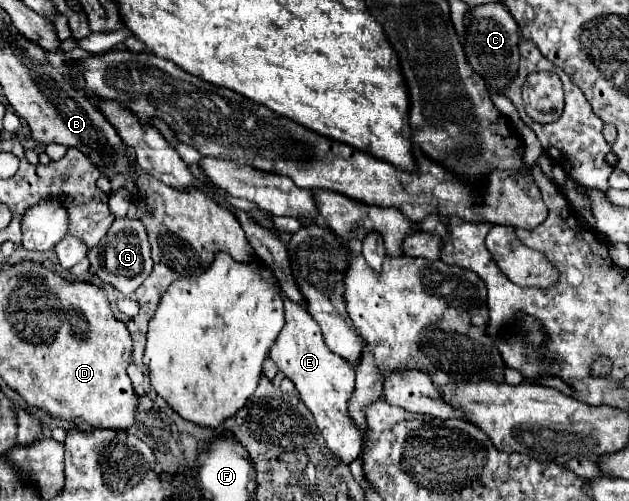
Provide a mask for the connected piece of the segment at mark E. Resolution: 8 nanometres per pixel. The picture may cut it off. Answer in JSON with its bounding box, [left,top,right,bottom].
[269,297,361,465]

